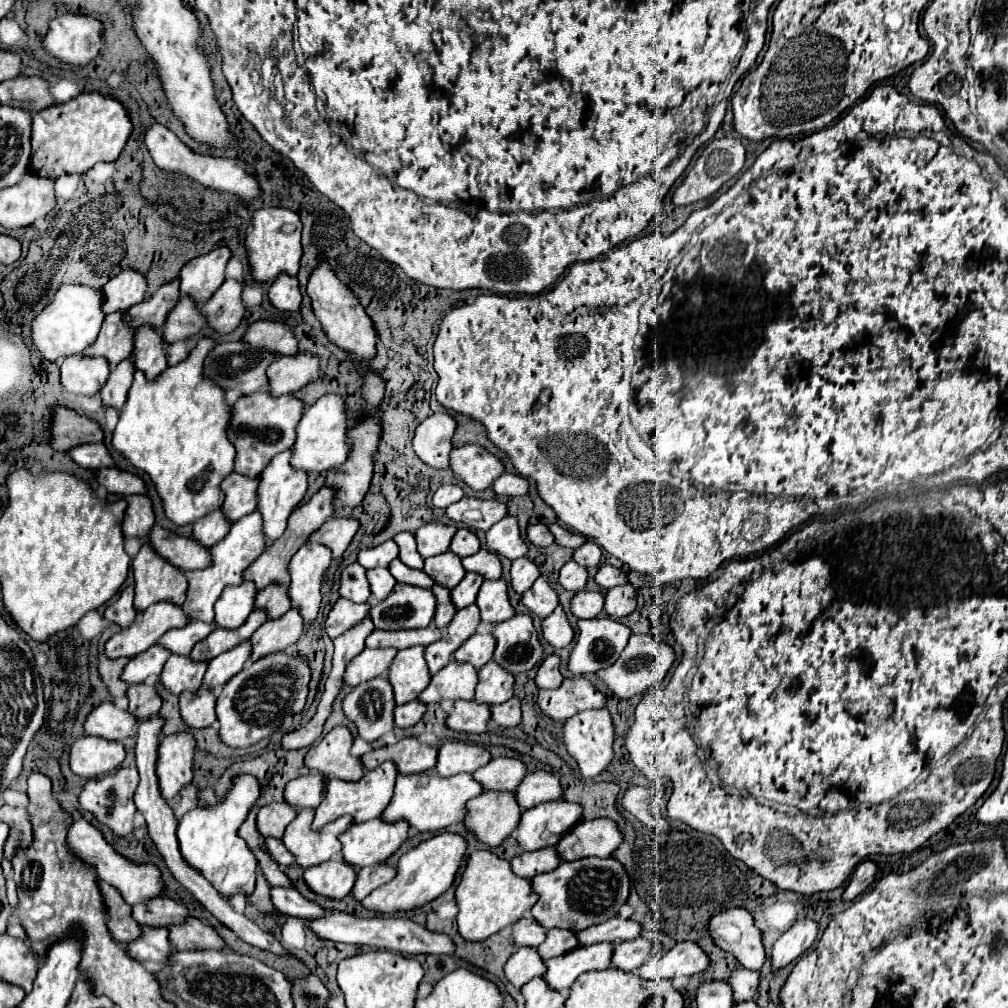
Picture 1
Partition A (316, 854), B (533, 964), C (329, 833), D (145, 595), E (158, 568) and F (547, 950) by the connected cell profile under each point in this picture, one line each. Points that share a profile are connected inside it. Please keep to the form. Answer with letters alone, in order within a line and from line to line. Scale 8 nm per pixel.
A C
B
D E
F

